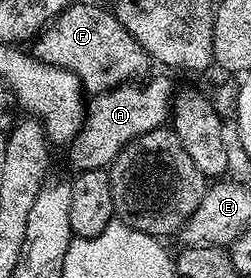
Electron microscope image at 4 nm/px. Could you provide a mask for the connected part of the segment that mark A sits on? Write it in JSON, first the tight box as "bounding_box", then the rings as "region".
{"bounding_box":[66,75,177,172],"region":[[[163,75],[149,80],[148,83],[143,82],[114,87],[111,91],[96,94],[92,98],[95,100],[91,99],[86,104],[83,127],[66,148],[67,163],[72,167],[72,172],[102,171],[110,168],[125,145],[168,122],[177,87]]]}

